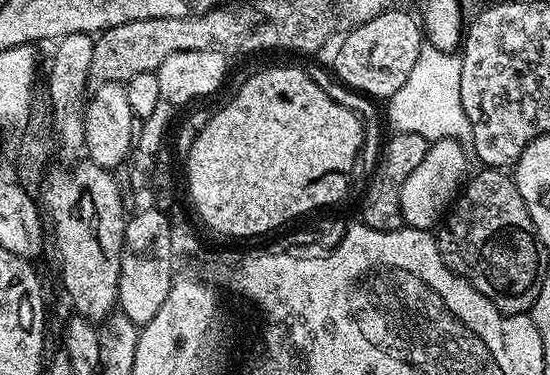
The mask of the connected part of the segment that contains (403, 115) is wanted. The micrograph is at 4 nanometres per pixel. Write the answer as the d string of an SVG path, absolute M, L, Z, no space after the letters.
M429 45L420 49L416 66L408 73L408 81L391 95L386 107L386 119L396 133L417 133L429 142L455 139L463 145L471 139L471 122L460 105L461 58L454 51L441 51Z

